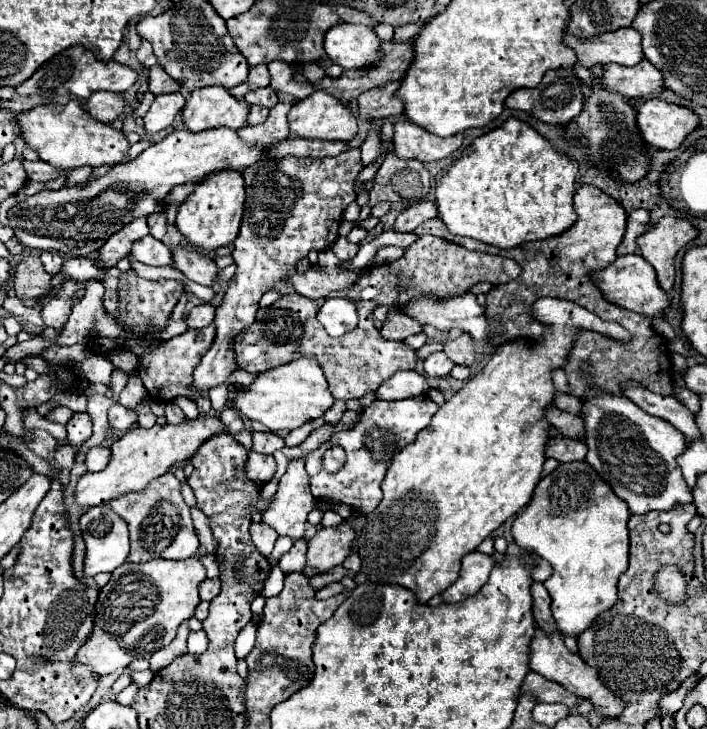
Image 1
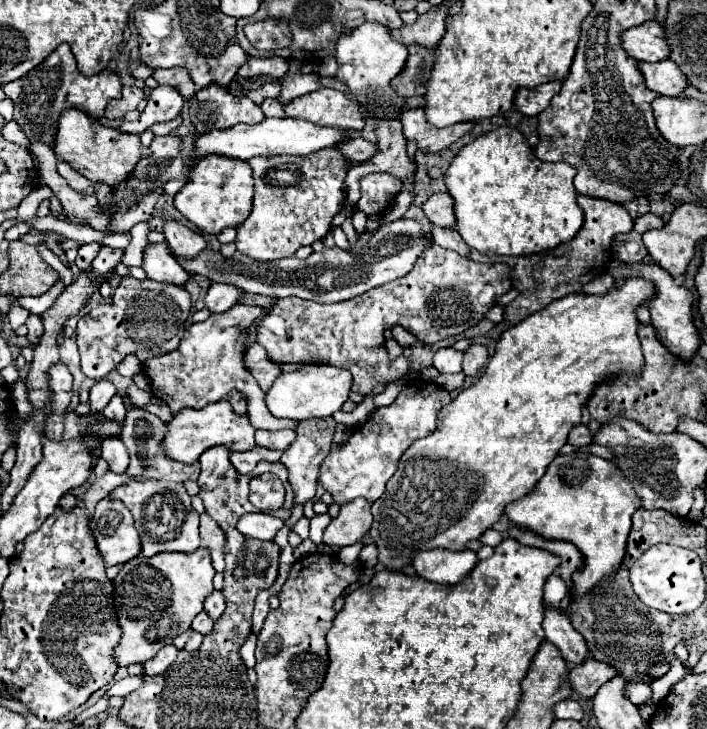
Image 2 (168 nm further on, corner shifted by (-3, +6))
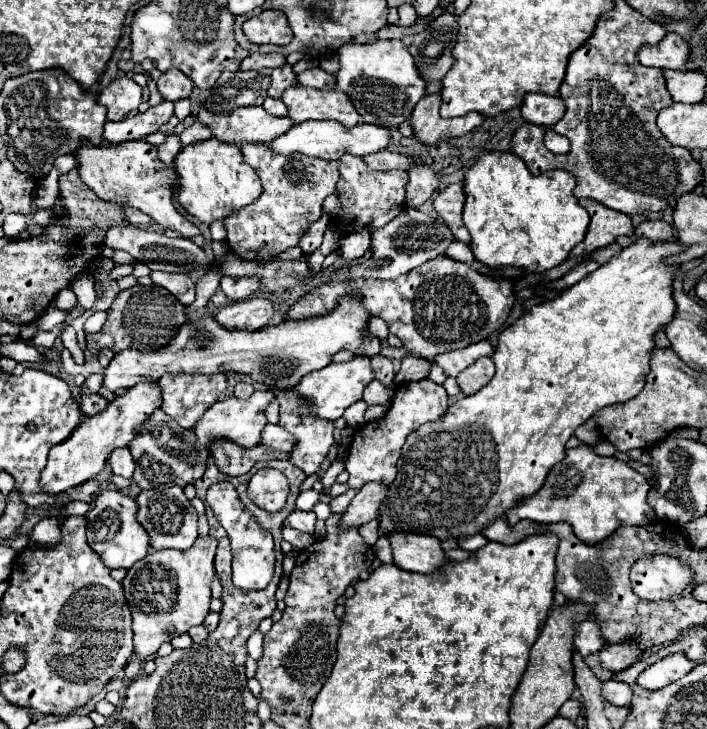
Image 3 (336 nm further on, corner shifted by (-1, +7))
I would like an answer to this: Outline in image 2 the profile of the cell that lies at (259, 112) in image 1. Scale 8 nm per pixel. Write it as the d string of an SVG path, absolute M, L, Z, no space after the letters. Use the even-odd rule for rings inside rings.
M266 99L266 101L260 105L260 109L262 109L262 113L264 113L266 117L284 117L284 109L282 109L282 105L278 105L276 99Z

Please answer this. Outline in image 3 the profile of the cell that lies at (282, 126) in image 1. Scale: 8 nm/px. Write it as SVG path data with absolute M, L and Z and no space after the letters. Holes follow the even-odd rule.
M312 68L298 76L298 84L312 86L312 88L328 88L328 86L332 88L336 84L336 76L324 72L322 68Z

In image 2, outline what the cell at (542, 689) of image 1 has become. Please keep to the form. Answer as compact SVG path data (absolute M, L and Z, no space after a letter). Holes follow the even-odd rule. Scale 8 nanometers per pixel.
M586 659L582 665L576 665L568 671L568 683L574 693L578 693L584 699L594 697L598 687L614 677L614 669L610 665L602 665L600 661Z

